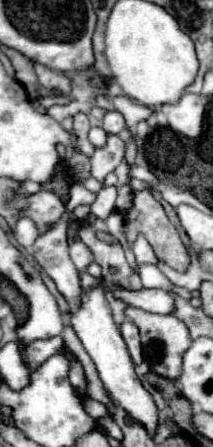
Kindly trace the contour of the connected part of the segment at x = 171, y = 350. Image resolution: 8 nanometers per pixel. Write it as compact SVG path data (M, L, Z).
M130 306L124 310L124 314L140 330L144 358L150 364L152 372L156 372L156 374L160 374L164 378L178 378L180 370L182 370L182 354L192 344L192 338L188 334L186 324L180 322L172 314L152 314L152 312L146 312L146 310L140 310L140 308L130 308Z

